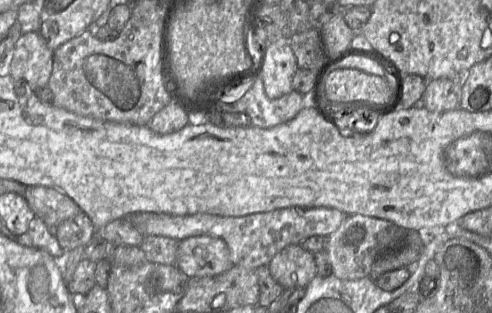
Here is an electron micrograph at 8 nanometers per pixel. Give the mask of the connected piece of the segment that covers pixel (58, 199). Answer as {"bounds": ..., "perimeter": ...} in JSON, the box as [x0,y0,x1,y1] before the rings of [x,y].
{"bounds":[23,186,81,229],"perimeter":[[[26,186],[23,197],[35,216],[50,229],[81,212],[80,207],[70,197],[51,187]]]}

